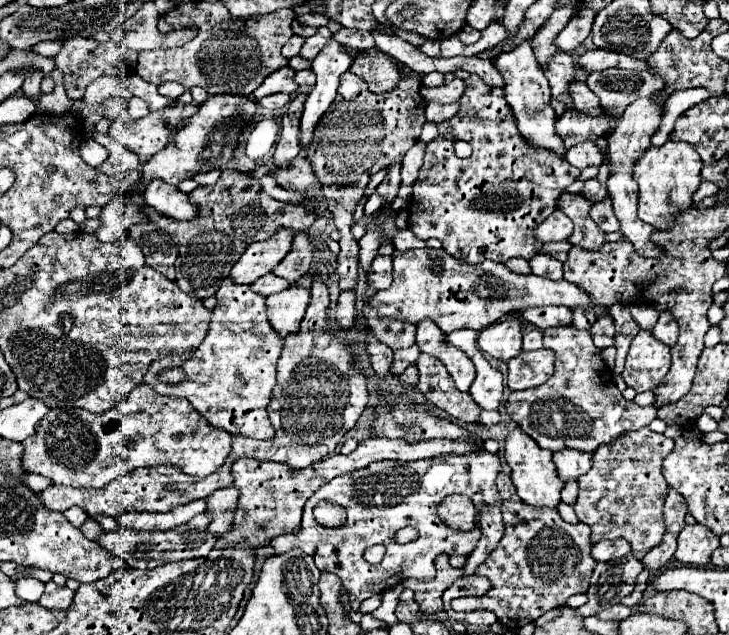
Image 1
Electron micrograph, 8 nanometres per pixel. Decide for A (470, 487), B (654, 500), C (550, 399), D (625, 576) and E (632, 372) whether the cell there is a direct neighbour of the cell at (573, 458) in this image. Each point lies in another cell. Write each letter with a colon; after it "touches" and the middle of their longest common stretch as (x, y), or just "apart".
A: apart
B: touches (589, 469)
C: touches (573, 448)
D: apart
E: apart

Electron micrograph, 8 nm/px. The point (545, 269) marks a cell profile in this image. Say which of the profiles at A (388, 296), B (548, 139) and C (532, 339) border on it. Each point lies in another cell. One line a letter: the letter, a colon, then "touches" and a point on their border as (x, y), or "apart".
A: touches (545, 277)
B: apart
C: apart

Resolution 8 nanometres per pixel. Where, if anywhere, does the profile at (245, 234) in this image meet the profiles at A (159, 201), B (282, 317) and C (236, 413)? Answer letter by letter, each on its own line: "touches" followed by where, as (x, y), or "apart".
A: touches (170, 216)
B: apart
C: touches (222, 280)

